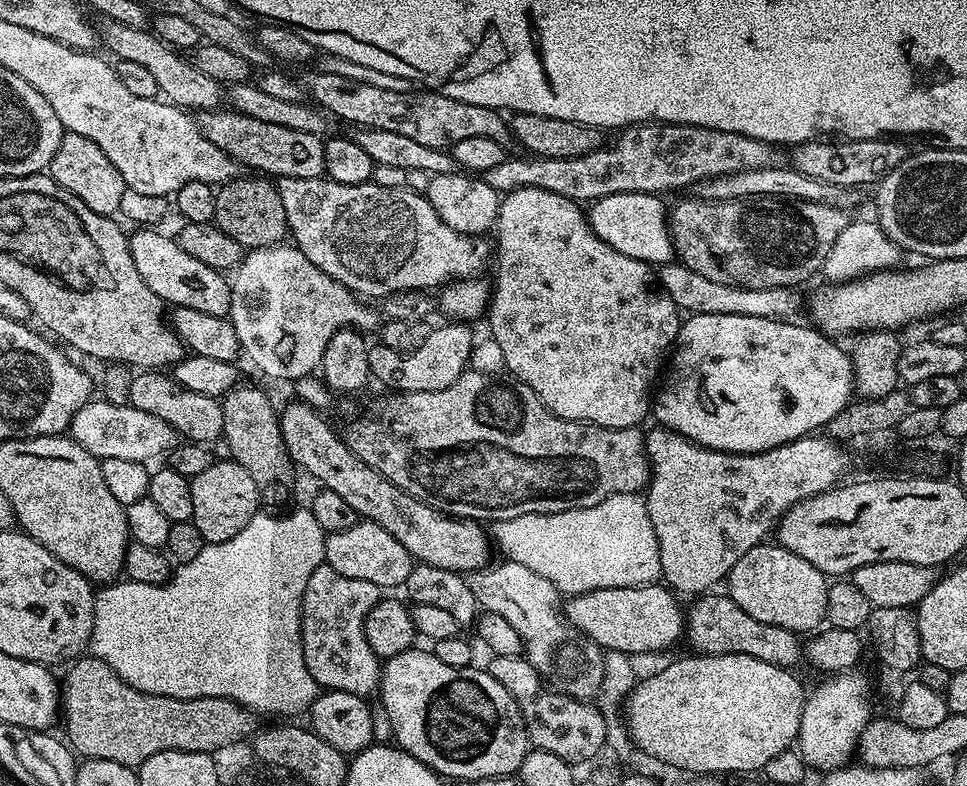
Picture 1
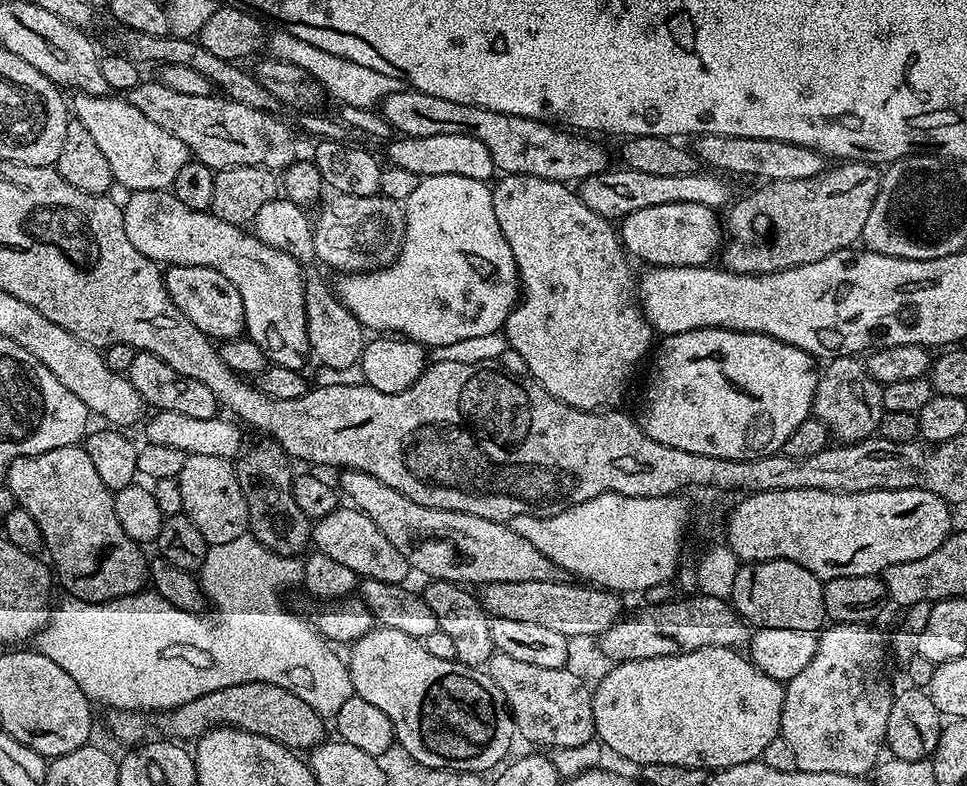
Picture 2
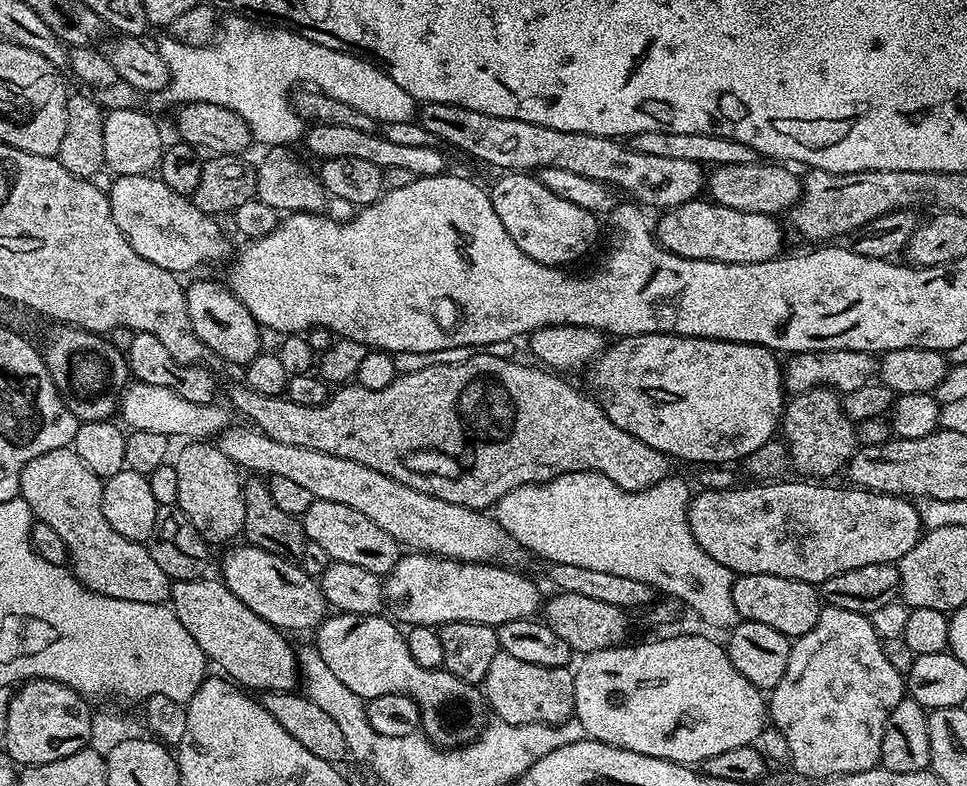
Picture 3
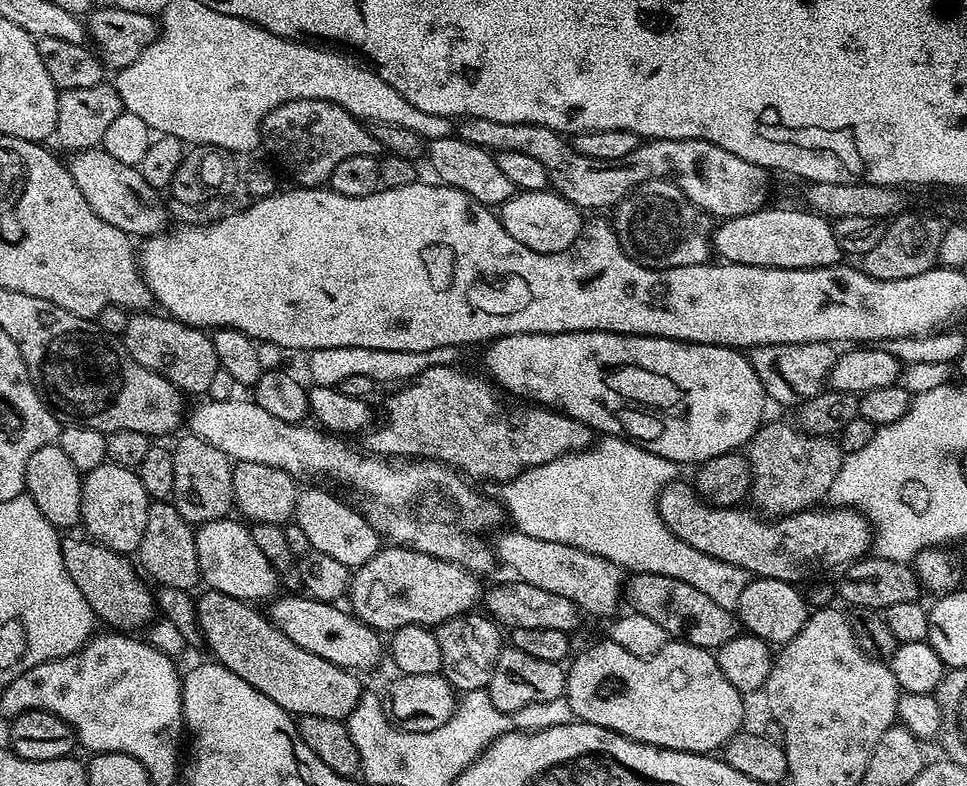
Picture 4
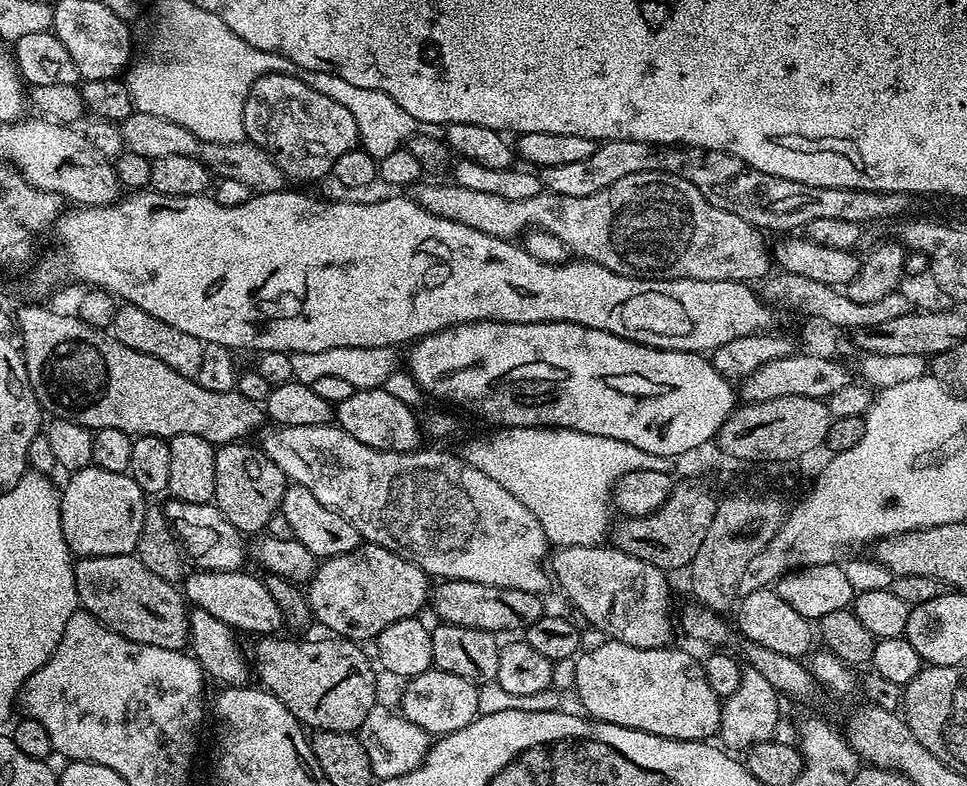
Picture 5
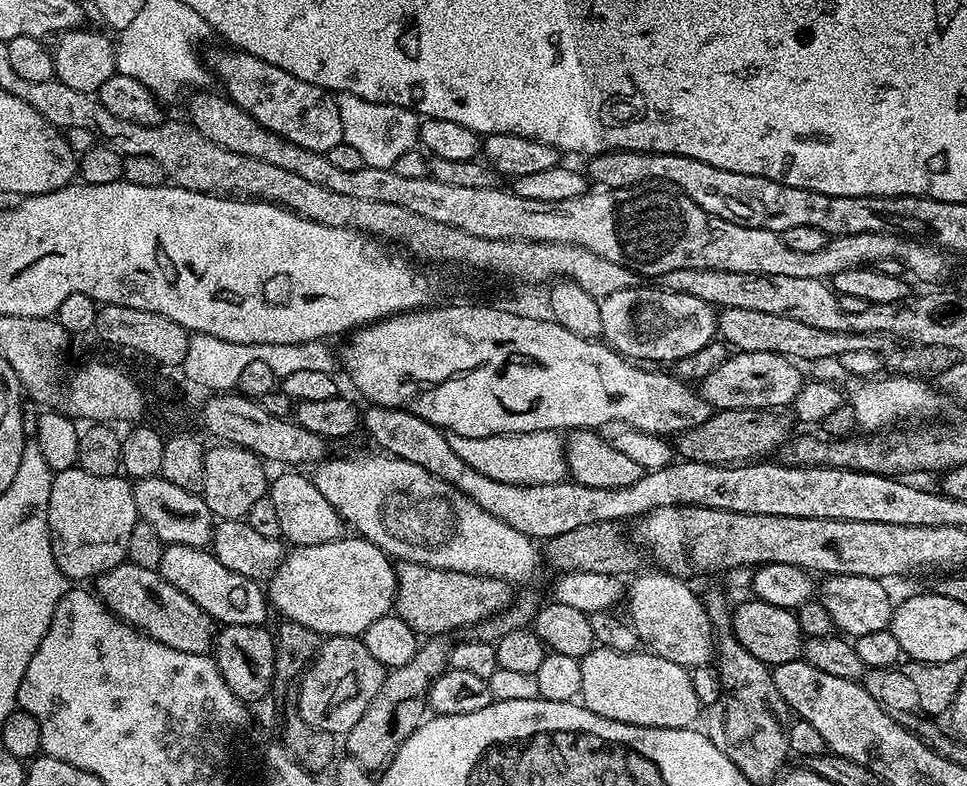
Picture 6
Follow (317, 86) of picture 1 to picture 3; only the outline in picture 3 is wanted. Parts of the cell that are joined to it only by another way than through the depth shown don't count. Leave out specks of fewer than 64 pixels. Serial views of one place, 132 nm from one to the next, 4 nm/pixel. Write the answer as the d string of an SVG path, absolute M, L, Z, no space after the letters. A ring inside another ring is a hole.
M446 102L424 104L418 112L418 123L428 131L429 137L436 139L437 136L461 148L466 155L492 168L500 168L496 170L539 170L558 166L558 170L570 170L573 174L582 174L582 178L611 184L621 193L629 192L633 201L649 209L677 208L697 199L706 188L706 168L697 160L642 154L630 146L624 145L623 148L619 139L610 136L550 130L550 126L538 126L534 122L514 118L494 118L490 114L478 114L478 110L466 110L466 106Z

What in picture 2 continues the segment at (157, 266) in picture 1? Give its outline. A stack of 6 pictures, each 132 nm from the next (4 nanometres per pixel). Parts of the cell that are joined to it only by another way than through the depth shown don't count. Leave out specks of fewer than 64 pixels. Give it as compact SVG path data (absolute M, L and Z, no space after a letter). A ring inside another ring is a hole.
M173 264L164 272L164 285L178 310L198 326L216 342L232 340L236 336L245 335L244 307L238 290L226 278L226 274L218 274L210 266L180 266Z

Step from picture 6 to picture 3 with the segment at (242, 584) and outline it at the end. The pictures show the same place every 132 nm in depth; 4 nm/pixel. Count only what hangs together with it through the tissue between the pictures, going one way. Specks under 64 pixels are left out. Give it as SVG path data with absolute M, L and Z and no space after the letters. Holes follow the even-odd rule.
M336 612L325 616L320 627L315 629L314 647L322 654L326 666L330 666L338 682L354 690L354 694L358 694L365 702L382 694L399 692L410 697L420 708L423 735L437 748L463 748L465 744L478 740L486 727L483 691L444 668L420 666L410 654L410 646L406 646L405 633L399 630L384 614L367 616Z

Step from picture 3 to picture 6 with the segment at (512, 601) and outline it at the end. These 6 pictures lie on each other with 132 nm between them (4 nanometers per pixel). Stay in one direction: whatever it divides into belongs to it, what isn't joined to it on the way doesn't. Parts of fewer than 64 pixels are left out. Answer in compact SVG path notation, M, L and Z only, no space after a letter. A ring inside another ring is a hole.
M348 534L339 540L335 540L334 542L322 542L318 546L293 547L291 551L285 555L284 559L280 561L280 565L276 567L276 573L267 581L266 595L269 605L271 605L275 611L277 608L277 610L281 612L279 615L283 617L283 619L298 622L302 626L314 630L322 638L329 636L354 636L360 638L363 637L366 626L370 626L370 622L378 622L378 618L389 615L389 613L393 611L396 603L396 568L394 567L393 561L381 548L374 546L369 540L365 540L364 537L359 534Z

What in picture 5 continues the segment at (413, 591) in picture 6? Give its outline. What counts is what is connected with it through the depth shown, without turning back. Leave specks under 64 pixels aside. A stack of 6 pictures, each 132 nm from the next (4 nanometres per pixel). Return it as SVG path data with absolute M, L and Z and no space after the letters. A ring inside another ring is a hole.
M440 580L437 585L437 588L435 585L430 592L430 608L433 608L440 615L439 619L446 624L470 626L474 630L486 630L493 634L516 634L546 615L546 608L540 601L543 599L534 592L486 586L482 582L465 580Z

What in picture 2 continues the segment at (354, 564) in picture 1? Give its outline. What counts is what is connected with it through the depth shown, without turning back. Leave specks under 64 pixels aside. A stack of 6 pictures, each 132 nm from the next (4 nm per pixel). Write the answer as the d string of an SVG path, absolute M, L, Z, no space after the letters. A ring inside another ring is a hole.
M338 506L326 518L315 521L312 526L312 544L315 551L334 558L342 566L354 570L357 578L404 584L410 569L406 558L388 541L386 534L366 518L366 514L351 506Z

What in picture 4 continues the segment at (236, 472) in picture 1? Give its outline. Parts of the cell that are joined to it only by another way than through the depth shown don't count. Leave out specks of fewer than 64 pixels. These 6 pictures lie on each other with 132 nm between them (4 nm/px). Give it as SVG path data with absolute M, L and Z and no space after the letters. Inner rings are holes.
M184 434L176 448L171 449L171 454L174 458L174 490L170 500L176 505L178 514L193 526L225 519L234 508L233 461L222 454L218 446L210 446L210 442L202 442L202 438L191 434Z

